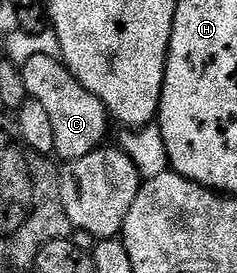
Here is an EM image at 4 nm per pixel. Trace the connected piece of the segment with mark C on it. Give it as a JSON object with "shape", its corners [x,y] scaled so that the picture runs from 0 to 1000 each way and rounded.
{"shape":[[[148,194],[114,227],[93,227],[89,264],[105,289],[105,333],[127,366],[173,377],[173,392],[190,392],[207,440],[224,447],[224,524],[232,527],[228,571],[253,575],[253,593],[321,590],[359,568],[376,568],[401,546],[422,542],[439,527],[435,516],[451,502],[451,443],[460,447],[460,418],[451,396],[426,377],[426,363],[409,363],[409,348],[392,348],[342,308],[329,289],[287,260],[278,238],[245,205],[211,209],[198,194]]]}

